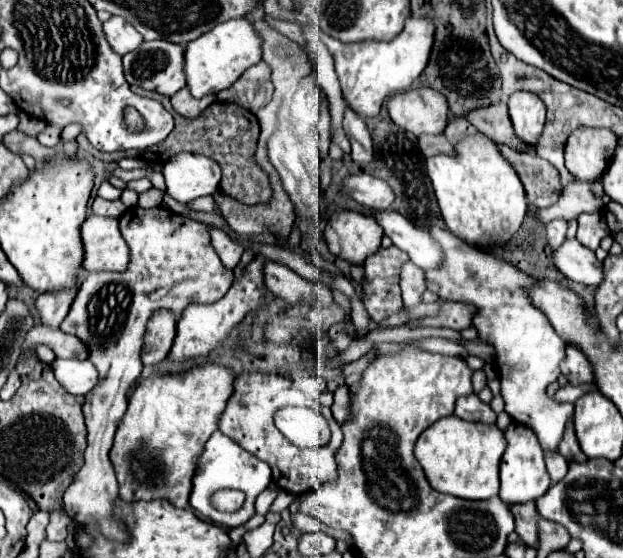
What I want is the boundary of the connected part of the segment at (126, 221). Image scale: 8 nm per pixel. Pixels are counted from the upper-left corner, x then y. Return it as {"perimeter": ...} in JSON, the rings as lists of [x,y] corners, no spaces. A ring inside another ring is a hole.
{"perimeter":[[[139,206],[127,208],[119,218],[119,230],[131,250],[131,262],[129,262],[127,272],[121,272],[121,274],[119,272],[111,272],[111,274],[89,272],[77,290],[77,296],[71,304],[67,318],[61,324],[63,332],[77,336],[87,346],[89,360],[99,370],[99,384],[85,396],[85,404],[83,404],[85,424],[87,424],[87,432],[89,432],[85,464],[79,470],[79,474],[75,476],[73,484],[67,488],[63,502],[65,502],[65,512],[75,522],[79,522],[83,526],[93,526],[101,536],[105,536],[111,542],[129,542],[125,524],[113,516],[113,506],[115,506],[115,500],[119,494],[117,494],[117,478],[115,478],[113,466],[109,462],[109,450],[113,446],[113,436],[115,436],[117,424],[127,410],[129,392],[131,392],[131,388],[135,388],[135,384],[141,376],[141,370],[143,370],[141,348],[143,348],[147,322],[157,310],[169,310],[169,312],[173,312],[175,320],[179,320],[181,312],[189,304],[217,302],[233,284],[233,272],[221,264],[217,252],[213,250],[207,224],[191,220],[191,218],[187,224],[187,218],[177,216],[177,214],[171,216],[171,210],[167,210],[165,206],[157,206],[157,208],[149,208],[149,210],[143,210]]]}

